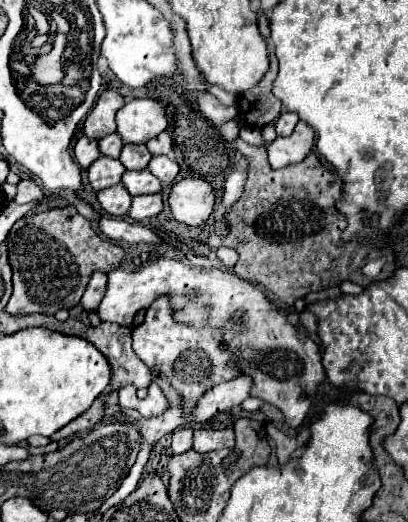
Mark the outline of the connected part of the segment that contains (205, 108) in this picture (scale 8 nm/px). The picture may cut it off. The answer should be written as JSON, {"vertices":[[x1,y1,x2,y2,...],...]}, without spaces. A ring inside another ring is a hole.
{"vertices":[[197,92,197,104,199,104,199,110,201,114,211,120,215,126,227,122,227,120,233,120,237,116,237,106,231,106,231,108,223,108,223,104,211,94,211,92]]}

